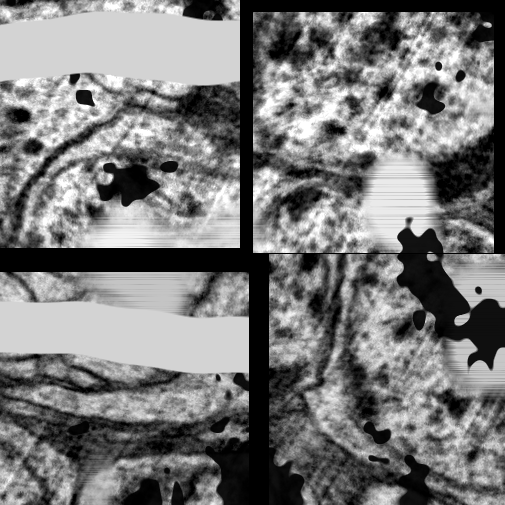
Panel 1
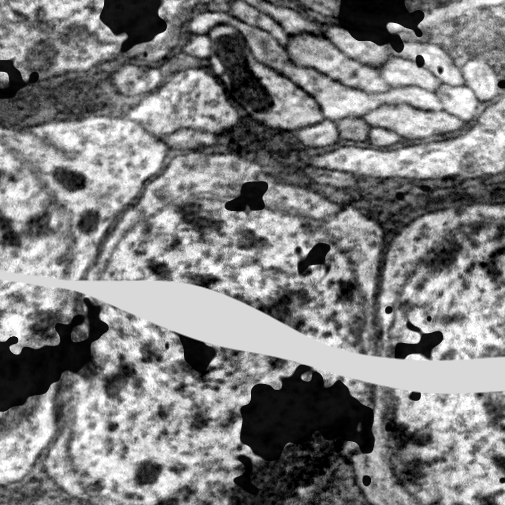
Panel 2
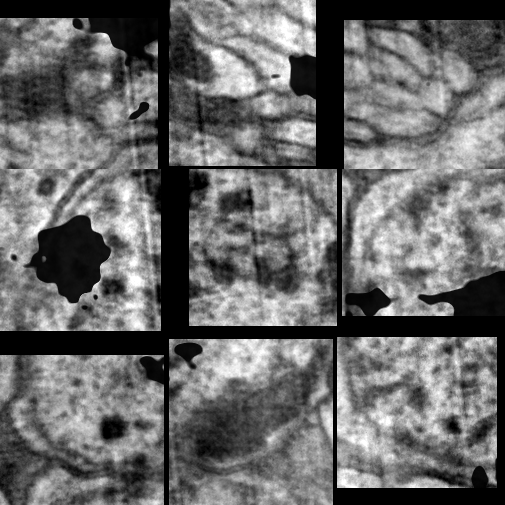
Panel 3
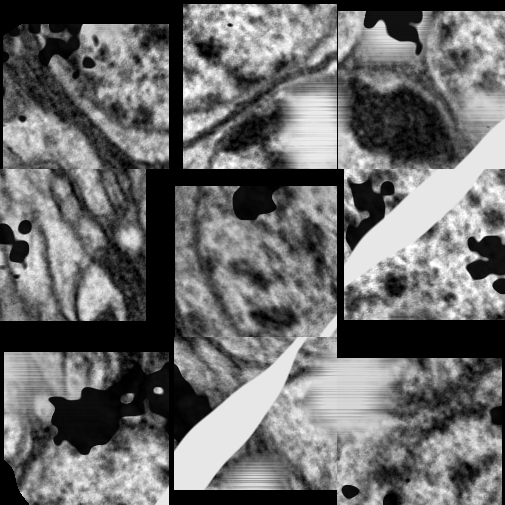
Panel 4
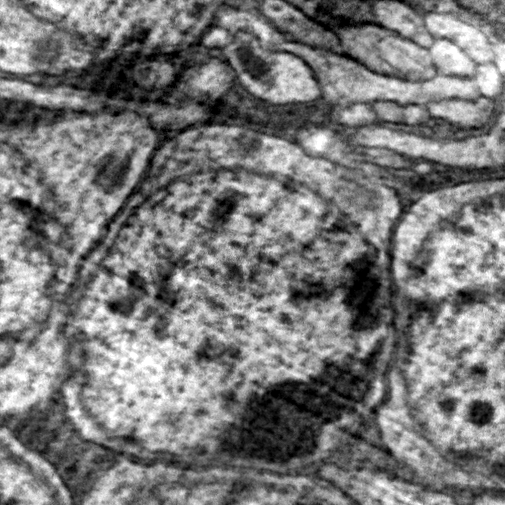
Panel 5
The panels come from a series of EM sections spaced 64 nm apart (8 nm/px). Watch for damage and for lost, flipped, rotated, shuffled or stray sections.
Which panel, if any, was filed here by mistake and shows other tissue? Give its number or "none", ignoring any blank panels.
none

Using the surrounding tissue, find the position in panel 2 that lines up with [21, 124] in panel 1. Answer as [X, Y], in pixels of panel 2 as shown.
[76, 191]

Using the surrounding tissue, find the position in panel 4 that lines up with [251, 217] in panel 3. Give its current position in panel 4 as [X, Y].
[251, 248]

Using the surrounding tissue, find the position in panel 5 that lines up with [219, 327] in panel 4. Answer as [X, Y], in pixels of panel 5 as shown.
[236, 158]

